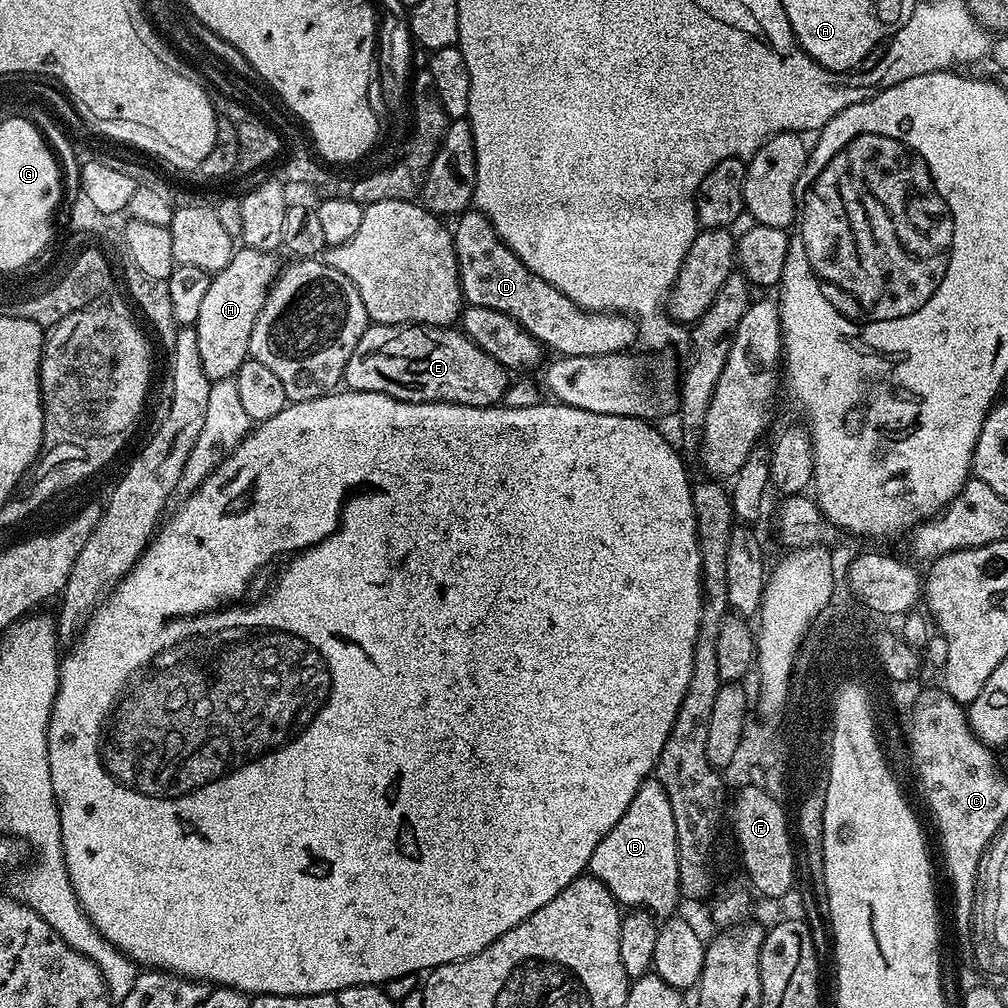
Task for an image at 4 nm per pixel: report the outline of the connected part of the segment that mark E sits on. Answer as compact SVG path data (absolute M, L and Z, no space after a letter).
M374 324L358 338L350 362L346 362L344 379L345 389L354 392L381 392L390 398L419 404L465 404L490 408L499 405L505 399L510 387L509 369L503 368L486 350L465 336L456 326L433 326L431 324Z

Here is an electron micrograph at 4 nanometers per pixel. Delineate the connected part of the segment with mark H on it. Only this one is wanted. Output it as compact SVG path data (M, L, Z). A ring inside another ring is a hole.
M240 246L233 251L225 268L212 276L210 290L206 290L194 325L202 370L206 370L208 380L235 377L242 362L249 359L250 334L254 330L254 322L268 297L268 289L275 284L282 271L282 264L276 258L276 252L250 250Z

